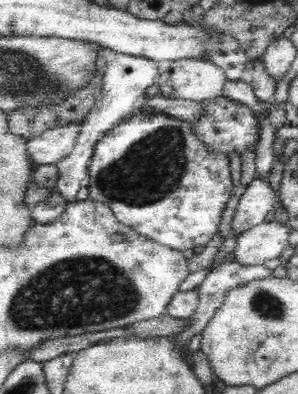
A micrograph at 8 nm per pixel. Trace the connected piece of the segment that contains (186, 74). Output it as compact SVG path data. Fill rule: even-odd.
M183 59L183 61L169 63L169 69L161 73L159 95L167 97L167 99L181 99L181 101L199 103L201 99L209 99L209 97L223 93L223 87L227 81L229 81L227 73L219 65L215 65L211 61L203 61L203 59Z

